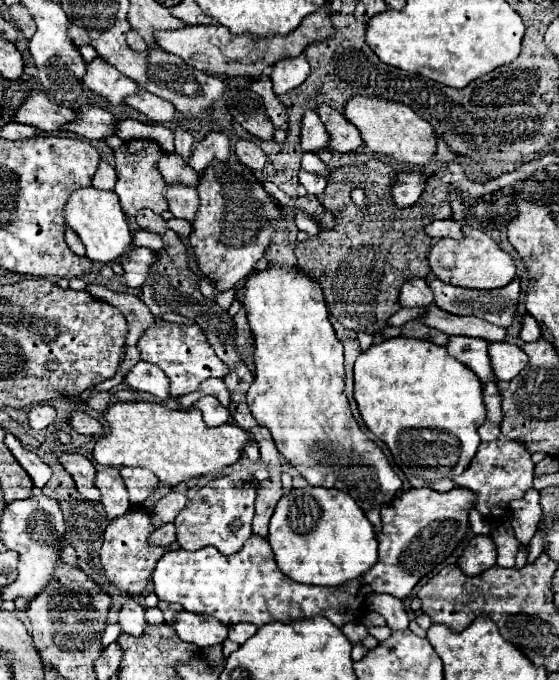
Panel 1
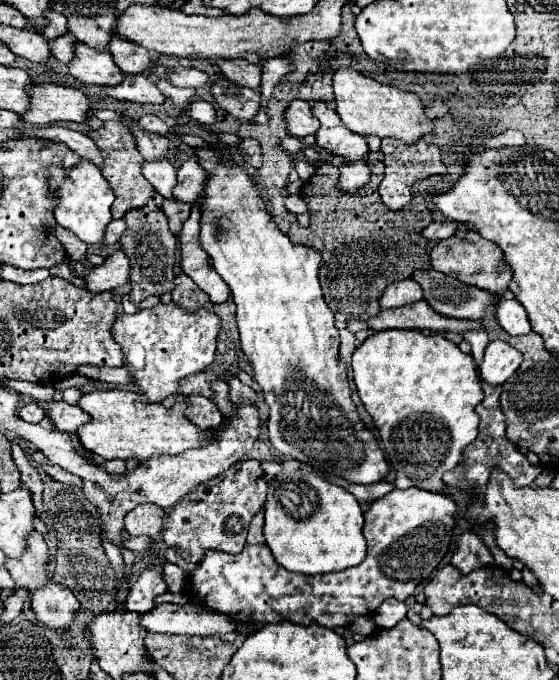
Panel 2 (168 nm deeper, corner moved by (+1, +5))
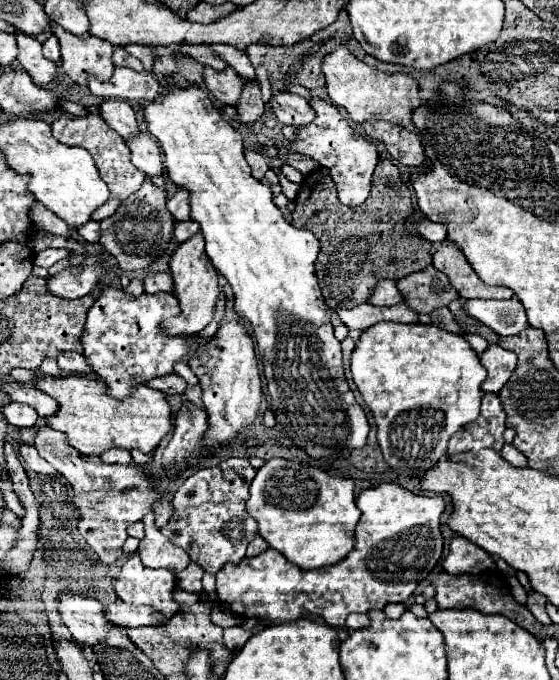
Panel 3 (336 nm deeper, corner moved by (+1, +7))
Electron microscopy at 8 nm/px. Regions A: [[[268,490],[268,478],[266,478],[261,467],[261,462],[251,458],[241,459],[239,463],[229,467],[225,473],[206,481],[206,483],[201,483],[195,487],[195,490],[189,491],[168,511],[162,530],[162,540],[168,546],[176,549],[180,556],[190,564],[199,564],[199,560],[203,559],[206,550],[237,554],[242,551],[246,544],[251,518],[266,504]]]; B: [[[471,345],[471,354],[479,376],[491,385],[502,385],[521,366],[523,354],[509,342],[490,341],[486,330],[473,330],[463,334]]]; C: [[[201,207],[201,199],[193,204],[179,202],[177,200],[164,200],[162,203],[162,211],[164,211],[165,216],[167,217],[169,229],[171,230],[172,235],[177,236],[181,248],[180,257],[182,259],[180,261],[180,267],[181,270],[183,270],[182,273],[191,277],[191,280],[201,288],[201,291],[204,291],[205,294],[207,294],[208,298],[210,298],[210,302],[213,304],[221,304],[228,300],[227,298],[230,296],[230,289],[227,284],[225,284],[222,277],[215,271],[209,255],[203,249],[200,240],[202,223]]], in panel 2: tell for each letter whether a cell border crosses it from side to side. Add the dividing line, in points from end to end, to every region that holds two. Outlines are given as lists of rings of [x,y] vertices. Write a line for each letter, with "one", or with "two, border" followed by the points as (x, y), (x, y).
A: one
B: two, border (490, 341), (484, 349), (479, 369)
C: two, border (192, 204), (188, 217), (184, 221), (177, 237)

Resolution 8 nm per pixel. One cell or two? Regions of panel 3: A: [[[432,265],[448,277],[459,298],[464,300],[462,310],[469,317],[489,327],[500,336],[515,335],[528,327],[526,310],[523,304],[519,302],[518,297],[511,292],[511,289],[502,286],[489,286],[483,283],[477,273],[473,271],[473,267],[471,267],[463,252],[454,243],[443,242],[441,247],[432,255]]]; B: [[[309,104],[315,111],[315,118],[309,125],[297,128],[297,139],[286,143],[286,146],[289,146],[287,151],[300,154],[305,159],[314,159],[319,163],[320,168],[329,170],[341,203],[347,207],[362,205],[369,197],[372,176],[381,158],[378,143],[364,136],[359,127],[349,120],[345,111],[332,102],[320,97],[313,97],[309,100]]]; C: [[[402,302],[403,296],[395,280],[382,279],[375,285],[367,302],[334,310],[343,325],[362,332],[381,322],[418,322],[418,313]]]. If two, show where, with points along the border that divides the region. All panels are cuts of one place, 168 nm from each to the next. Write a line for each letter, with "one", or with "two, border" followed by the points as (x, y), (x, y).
A: two, border (514, 296), (505, 299), (475, 297), (464, 300)
B: one
C: two, border (365, 302), (380, 306), (401, 303)

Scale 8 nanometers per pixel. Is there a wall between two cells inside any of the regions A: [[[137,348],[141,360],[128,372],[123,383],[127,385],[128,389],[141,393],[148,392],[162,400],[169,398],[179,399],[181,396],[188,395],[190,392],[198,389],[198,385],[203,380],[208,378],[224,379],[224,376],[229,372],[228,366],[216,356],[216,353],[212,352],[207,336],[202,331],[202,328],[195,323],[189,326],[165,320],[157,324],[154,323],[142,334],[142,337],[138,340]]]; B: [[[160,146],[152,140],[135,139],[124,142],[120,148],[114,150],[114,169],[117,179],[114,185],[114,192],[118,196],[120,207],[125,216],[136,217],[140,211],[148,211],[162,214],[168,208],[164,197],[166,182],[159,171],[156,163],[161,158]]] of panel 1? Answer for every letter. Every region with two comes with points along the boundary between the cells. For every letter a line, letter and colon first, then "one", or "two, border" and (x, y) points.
A: two, border (141, 360), (155, 364), (167, 377), (168, 395), (170, 397)
B: one

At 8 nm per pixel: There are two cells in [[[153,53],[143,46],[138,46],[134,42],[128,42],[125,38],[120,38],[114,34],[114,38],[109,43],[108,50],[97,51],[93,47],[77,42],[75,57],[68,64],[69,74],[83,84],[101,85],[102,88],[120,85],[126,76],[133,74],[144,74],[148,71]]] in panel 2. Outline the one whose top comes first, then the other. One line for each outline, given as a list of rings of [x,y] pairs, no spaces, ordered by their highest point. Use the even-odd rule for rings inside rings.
[[[116,34],[109,43],[108,51],[110,51],[112,59],[119,66],[120,71],[126,76],[144,74],[144,71],[148,71],[154,55],[145,47],[138,46],[134,42],[128,42],[127,39],[120,38]]]
[[[77,42],[75,57],[68,67],[69,74],[80,83],[101,85],[102,88],[120,85],[126,77],[112,59],[110,51],[97,51],[81,42]]]

